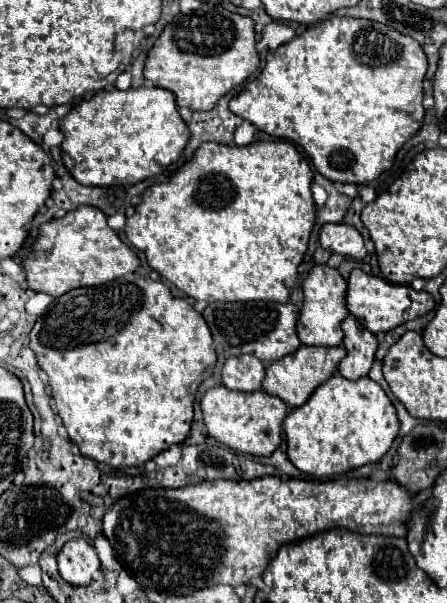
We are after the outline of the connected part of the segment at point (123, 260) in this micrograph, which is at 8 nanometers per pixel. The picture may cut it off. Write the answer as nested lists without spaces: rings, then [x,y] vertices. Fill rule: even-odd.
[[[81,206],[67,212],[63,218],[53,218],[41,224],[39,236],[31,246],[31,254],[23,260],[23,272],[27,288],[33,292],[45,292],[53,298],[81,286],[97,286],[135,272],[139,258],[135,252],[119,240],[115,230],[107,226],[107,216],[91,206]]]

